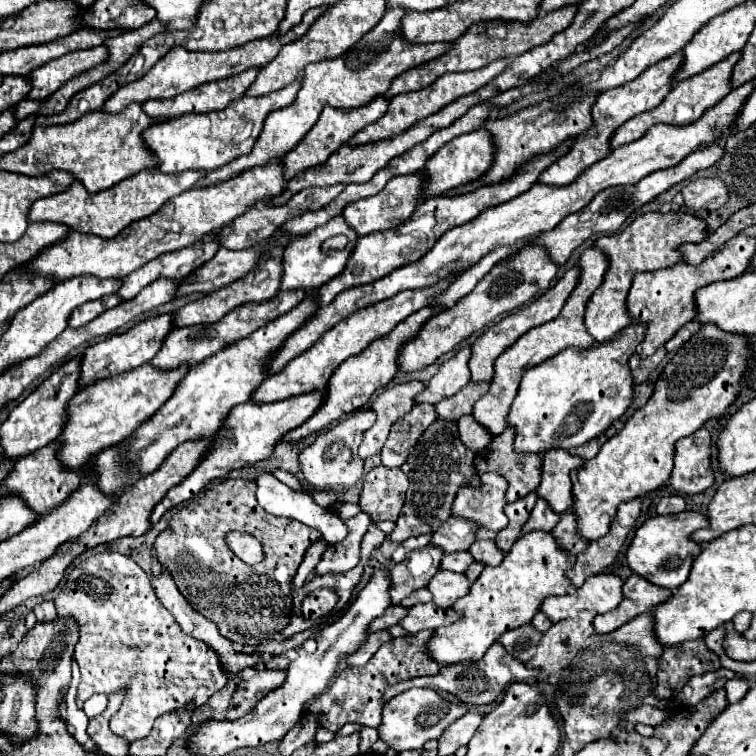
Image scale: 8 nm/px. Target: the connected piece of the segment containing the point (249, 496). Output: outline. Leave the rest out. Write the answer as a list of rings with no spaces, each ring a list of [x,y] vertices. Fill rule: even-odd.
[[[227,478],[219,484],[213,484],[211,488],[203,490],[199,496],[189,500],[187,506],[183,506],[179,512],[173,514],[169,520],[169,526],[157,536],[157,558],[163,566],[163,570],[171,572],[171,576],[177,584],[181,594],[189,594],[187,599],[192,607],[205,618],[211,618],[215,626],[221,630],[221,634],[239,644],[251,644],[259,646],[269,642],[275,634],[279,634],[291,620],[291,590],[293,590],[293,576],[303,560],[303,554],[311,546],[311,542],[317,542],[321,538],[319,530],[311,526],[303,526],[299,520],[291,518],[279,518],[267,514],[255,498],[255,482],[243,480],[243,478]],[[231,530],[243,530],[259,538],[265,546],[265,560],[255,566],[247,566],[237,556],[231,554],[231,550],[225,546],[225,534]]]

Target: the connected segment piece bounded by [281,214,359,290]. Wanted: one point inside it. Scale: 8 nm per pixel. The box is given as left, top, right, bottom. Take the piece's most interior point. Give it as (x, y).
(305, 265)

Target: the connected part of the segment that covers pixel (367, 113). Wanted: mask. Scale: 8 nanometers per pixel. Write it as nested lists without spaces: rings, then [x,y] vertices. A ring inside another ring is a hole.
[[[383,96],[371,100],[367,106],[361,108],[353,108],[353,110],[337,110],[337,108],[325,108],[317,120],[317,124],[313,126],[313,130],[289,152],[283,156],[283,168],[285,168],[285,182],[289,182],[297,172],[307,170],[311,166],[319,166],[323,164],[339,146],[347,144],[359,130],[363,130],[367,124],[379,120],[385,112],[387,112],[389,100],[385,100]]]

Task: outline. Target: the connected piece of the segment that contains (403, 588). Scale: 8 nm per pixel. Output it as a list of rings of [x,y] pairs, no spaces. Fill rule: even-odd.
[[[429,546],[429,552],[433,552],[433,566],[431,570],[425,574],[425,576],[411,576],[409,570],[407,570],[407,562],[399,562],[393,566],[391,570],[391,580],[393,580],[393,588],[391,588],[391,604],[401,604],[403,598],[407,598],[413,590],[419,590],[423,586],[427,586],[427,582],[435,576],[435,572],[439,570],[439,562],[441,562],[441,556],[443,556],[443,550],[435,548],[435,546]]]

